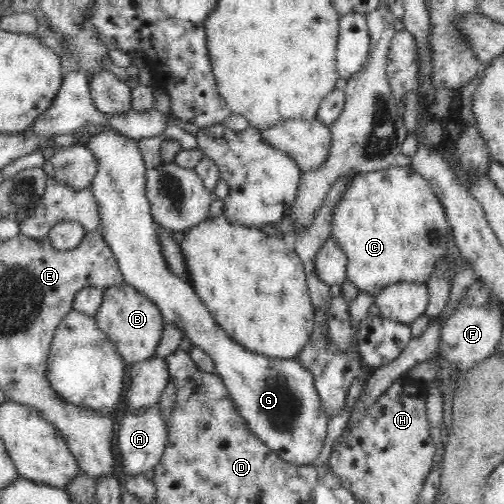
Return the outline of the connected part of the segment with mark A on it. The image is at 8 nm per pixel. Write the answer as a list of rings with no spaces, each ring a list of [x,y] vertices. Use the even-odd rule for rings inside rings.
[[[146,406],[134,412],[123,416],[118,428],[118,450],[122,454],[122,472],[124,476],[138,476],[146,470],[153,469],[162,458],[166,448],[168,430],[166,422],[157,410],[157,406]]]

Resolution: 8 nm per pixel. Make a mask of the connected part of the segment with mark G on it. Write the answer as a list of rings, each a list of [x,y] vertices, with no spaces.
[[[108,127],[98,134],[86,136],[85,143],[90,151],[94,152],[94,159],[98,161],[98,168],[90,187],[100,207],[100,231],[117,260],[124,282],[146,295],[159,308],[165,323],[173,324],[183,330],[184,338],[188,338],[192,346],[204,350],[212,358],[216,367],[215,375],[222,377],[229,396],[239,406],[242,419],[255,437],[278,453],[282,460],[302,466],[312,465],[322,452],[330,420],[324,412],[320,396],[316,391],[315,377],[295,358],[270,358],[249,351],[238,344],[228,336],[222,326],[218,325],[191,283],[170,272],[162,254],[157,234],[158,226],[153,221],[145,191],[146,166],[138,141],[125,137],[112,127]]]

